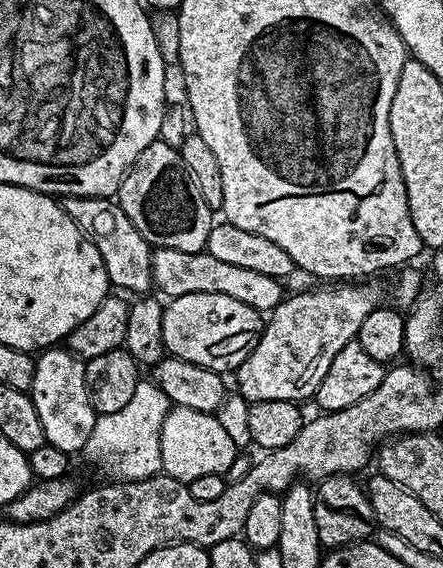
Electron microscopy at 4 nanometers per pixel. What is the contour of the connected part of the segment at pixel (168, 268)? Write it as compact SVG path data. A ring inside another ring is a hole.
M155 249L151 255L151 280L154 288L159 288L158 292L167 299L190 293L220 293L229 295L229 299L241 299L241 303L259 310L264 315L270 314L272 309L278 307L285 296L284 282L280 278L260 275L258 271L224 263L222 259L217 259L206 251L190 253Z

